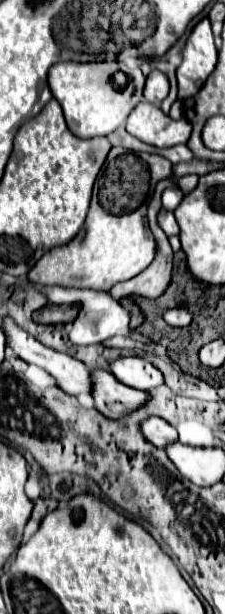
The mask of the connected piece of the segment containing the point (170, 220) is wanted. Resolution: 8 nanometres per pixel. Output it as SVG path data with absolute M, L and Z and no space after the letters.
M160 210L160 212L158 212L158 224L160 224L160 228L166 232L166 236L174 236L174 234L178 234L178 224L176 224L174 212Z

